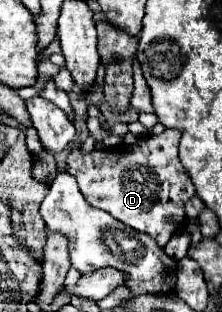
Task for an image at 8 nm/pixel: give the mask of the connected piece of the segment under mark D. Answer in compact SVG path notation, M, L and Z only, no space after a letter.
M164 130L162 134L148 134L136 144L122 144L118 148L104 148L82 152L74 146L66 158L66 172L72 174L84 194L86 202L102 208L126 226L144 232L164 246L186 220L184 204L196 190L178 158L178 130Z

